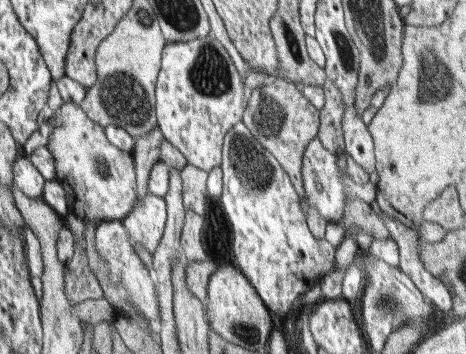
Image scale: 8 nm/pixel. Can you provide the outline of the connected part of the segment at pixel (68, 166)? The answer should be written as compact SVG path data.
M64 101L60 110L55 114L57 123L51 128L48 145L56 165L57 182L67 195L68 210L77 219L85 223L91 219L122 220L136 205L139 200L136 190L136 171L132 152L120 151L112 145L105 136L104 128L87 117L80 105Z

